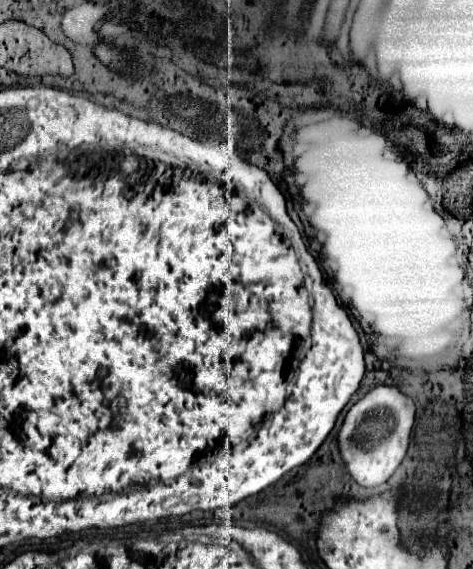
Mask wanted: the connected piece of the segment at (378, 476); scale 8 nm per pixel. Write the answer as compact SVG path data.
M377 385L349 409L345 423L339 431L339 447L351 477L359 485L377 487L389 481L389 477L395 473L395 469L401 465L407 453L413 421L415 421L413 399L401 393L399 387L391 385Z

